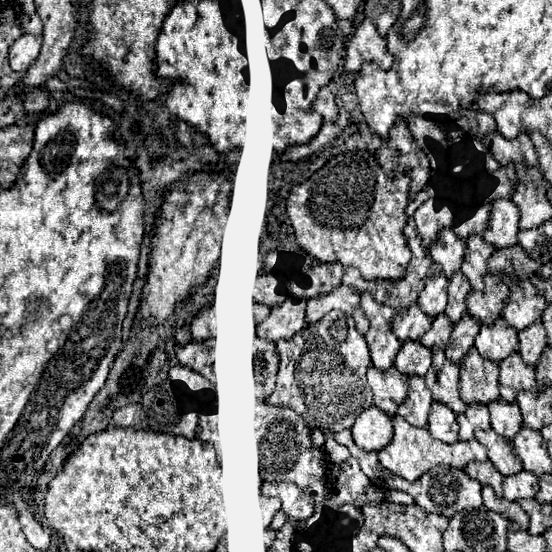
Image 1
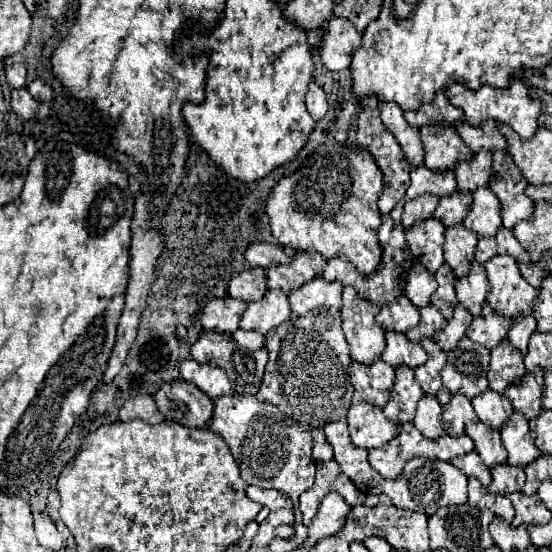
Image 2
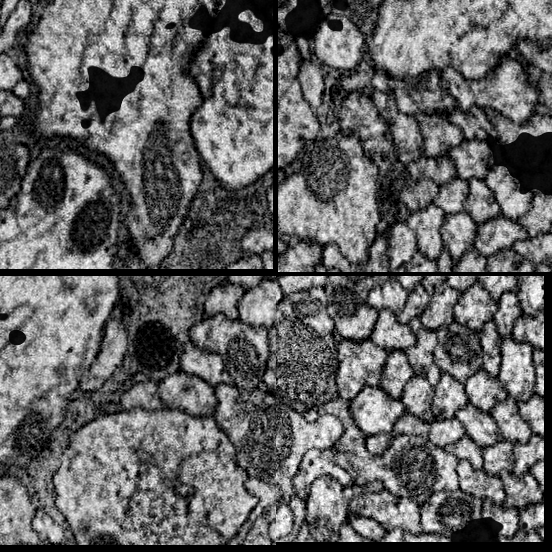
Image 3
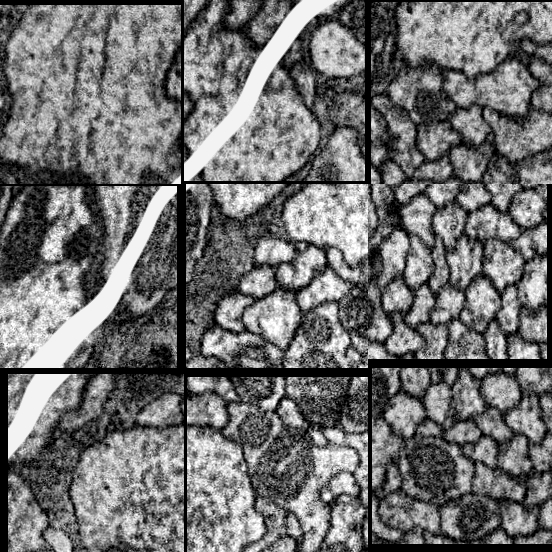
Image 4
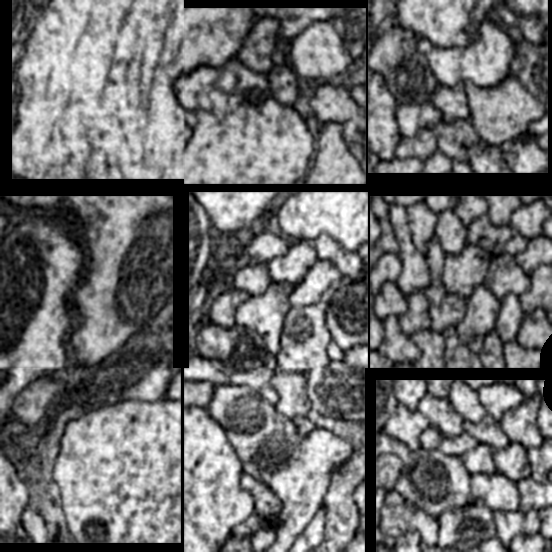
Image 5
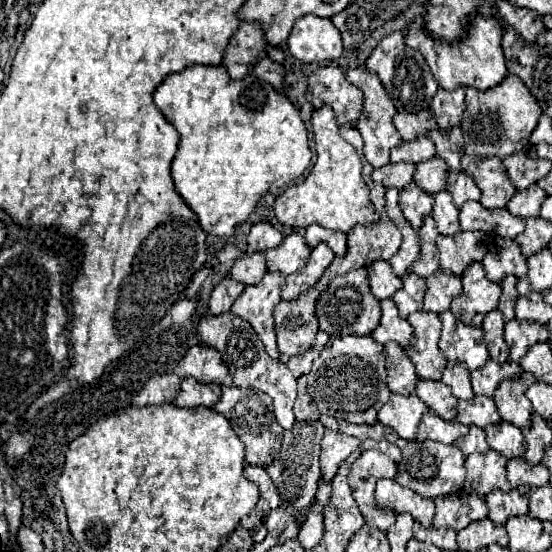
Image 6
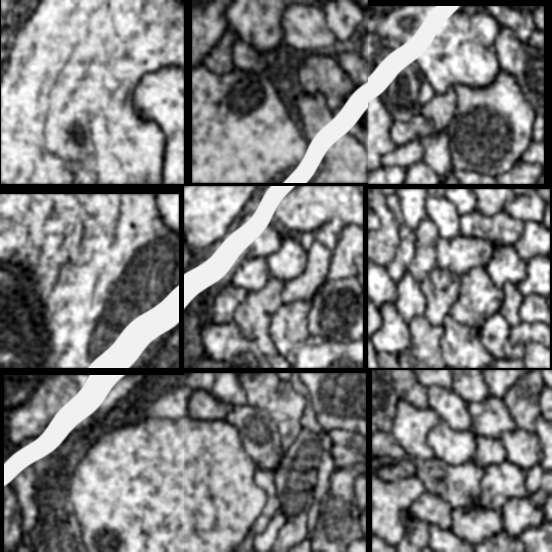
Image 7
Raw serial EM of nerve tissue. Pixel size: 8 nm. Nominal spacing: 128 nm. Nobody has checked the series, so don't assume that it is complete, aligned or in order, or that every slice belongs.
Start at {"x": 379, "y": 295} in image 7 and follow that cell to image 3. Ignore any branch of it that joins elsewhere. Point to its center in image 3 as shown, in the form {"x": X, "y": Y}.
{"x": 391, "y": 296}

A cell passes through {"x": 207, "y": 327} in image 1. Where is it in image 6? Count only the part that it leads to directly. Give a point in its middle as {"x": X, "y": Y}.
{"x": 223, "y": 297}

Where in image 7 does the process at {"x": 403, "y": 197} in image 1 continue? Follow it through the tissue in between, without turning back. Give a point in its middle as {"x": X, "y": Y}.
{"x": 330, "y": 191}

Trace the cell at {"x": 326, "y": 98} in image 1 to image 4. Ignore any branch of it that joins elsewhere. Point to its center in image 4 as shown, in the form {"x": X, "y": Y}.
{"x": 306, "y": 81}

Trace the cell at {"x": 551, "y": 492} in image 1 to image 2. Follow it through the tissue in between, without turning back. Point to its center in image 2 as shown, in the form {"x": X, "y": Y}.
{"x": 546, "y": 467}

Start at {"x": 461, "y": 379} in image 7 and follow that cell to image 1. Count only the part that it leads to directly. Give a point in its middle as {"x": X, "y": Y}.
{"x": 477, "y": 418}

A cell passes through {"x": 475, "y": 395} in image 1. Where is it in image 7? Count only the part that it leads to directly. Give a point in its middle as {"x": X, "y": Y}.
{"x": 461, "y": 345}

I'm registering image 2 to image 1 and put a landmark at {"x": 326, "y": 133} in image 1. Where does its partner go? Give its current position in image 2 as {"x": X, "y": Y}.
{"x": 310, "y": 133}

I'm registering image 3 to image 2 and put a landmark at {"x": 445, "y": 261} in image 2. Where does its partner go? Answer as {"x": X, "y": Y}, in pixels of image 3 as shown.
{"x": 446, "y": 257}

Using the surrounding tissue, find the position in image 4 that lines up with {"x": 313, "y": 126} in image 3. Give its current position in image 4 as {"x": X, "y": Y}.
{"x": 315, "y": 132}

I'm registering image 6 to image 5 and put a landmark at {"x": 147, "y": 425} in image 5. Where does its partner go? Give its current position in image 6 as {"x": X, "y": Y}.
{"x": 151, "y": 434}

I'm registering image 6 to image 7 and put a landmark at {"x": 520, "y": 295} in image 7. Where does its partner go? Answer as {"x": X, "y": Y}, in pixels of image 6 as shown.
{"x": 516, "y": 283}

